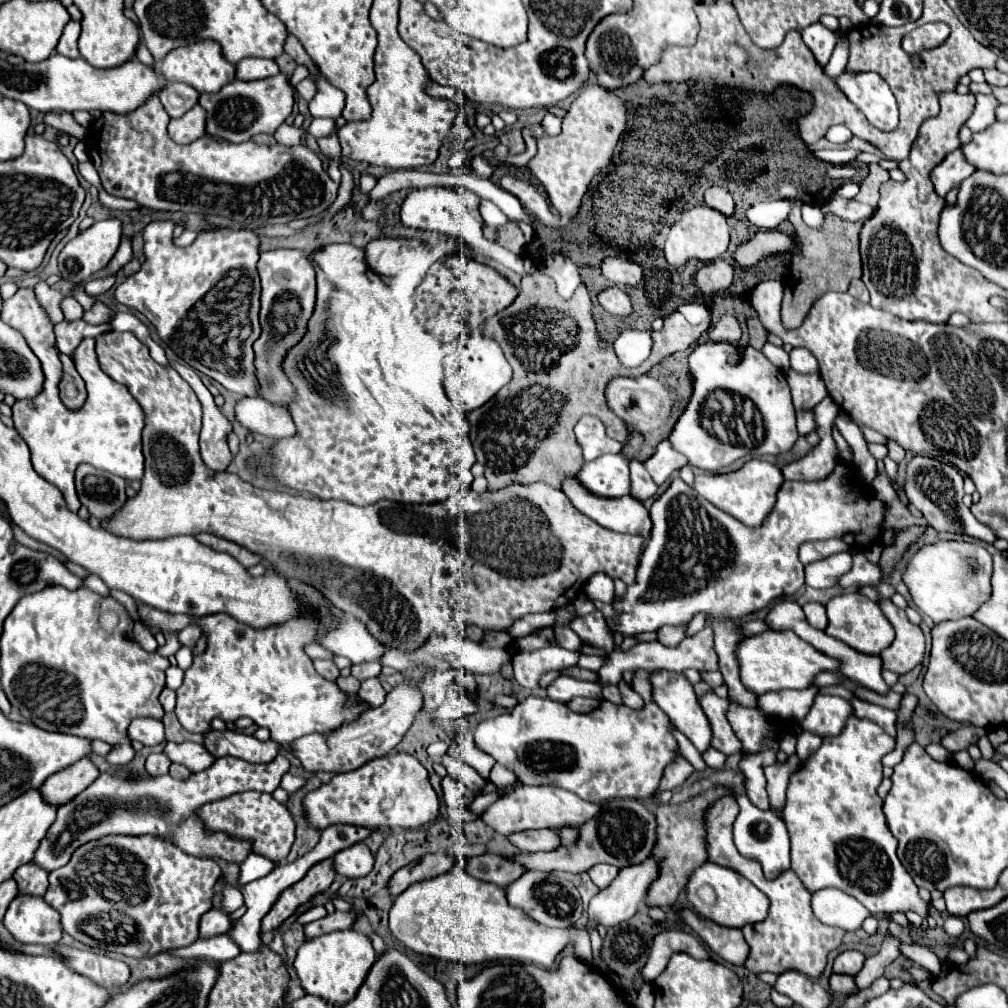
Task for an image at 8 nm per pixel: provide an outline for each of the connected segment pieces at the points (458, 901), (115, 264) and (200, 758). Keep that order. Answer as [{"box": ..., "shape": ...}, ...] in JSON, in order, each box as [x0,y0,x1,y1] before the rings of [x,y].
[{"box":[390,867,592,967],"shape":[[[454,867],[440,877],[418,881],[400,893],[390,909],[390,929],[396,939],[416,953],[466,965],[516,959],[540,967],[552,967],[556,955],[568,945],[568,941],[574,945],[574,953],[580,961],[592,963],[588,927],[574,931],[540,925],[522,909],[510,907],[504,887],[474,879],[464,867]]]},{"box":[90,235,132,279],"shape":[[[122,235],[121,242],[118,247],[118,253],[114,255],[114,259],[110,261],[110,265],[106,267],[106,269],[102,269],[102,271],[98,271],[96,275],[92,275],[90,279],[98,279],[98,277],[106,277],[106,275],[110,275],[110,273],[116,273],[122,265],[126,265],[128,261],[132,259],[132,243],[131,240]]]},{"box":[166,741,214,771],"shape":[[[168,741],[166,743],[166,749],[168,757],[174,761],[174,763],[180,763],[184,767],[188,767],[190,771],[202,771],[202,769],[208,769],[212,763],[214,763],[214,757],[198,743],[174,743],[174,741]]]}]

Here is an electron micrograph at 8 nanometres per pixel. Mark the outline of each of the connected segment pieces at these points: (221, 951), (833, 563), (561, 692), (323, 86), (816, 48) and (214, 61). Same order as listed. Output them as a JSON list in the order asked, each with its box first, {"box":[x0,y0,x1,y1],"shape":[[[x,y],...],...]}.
[{"box":[166,935,240,961],"shape":[[[222,935],[222,937],[212,937],[212,939],[198,939],[196,943],[184,947],[184,949],[170,949],[166,953],[178,955],[184,959],[208,957],[208,959],[216,959],[216,961],[228,961],[228,959],[240,955],[240,947],[236,947],[236,943],[232,943],[232,939],[228,939],[228,935]]]},{"box":[805,553,852,589],"shape":[[[836,553],[824,561],[816,561],[805,566],[805,585],[826,589],[837,584],[840,575],[848,573],[852,567],[852,555],[850,553]]]},{"box":[546,675,602,703],"shape":[[[562,675],[560,679],[556,679],[548,689],[546,689],[548,697],[560,703],[568,703],[574,697],[592,697],[592,699],[602,699],[602,689],[598,683],[590,683],[590,681],[578,681],[574,677],[566,677]]]},{"box":[310,75,344,119],"shape":[[[320,75],[316,79],[316,95],[310,101],[310,113],[312,117],[330,117],[330,119],[338,119],[342,109],[344,109],[344,93],[340,89],[336,89],[334,85],[328,83],[328,79],[324,75]]]},{"box":[802,23,836,65],"shape":[[[814,23],[802,31],[802,39],[816,55],[816,61],[820,65],[826,65],[832,55],[832,49],[836,47],[836,33],[820,23]]]},{"box":[160,41,236,93],"shape":[[[206,41],[206,43],[192,43],[186,47],[172,49],[164,61],[160,63],[160,71],[164,73],[166,81],[170,83],[186,83],[194,87],[198,93],[218,93],[224,85],[236,79],[236,69],[220,55],[220,45]]]}]

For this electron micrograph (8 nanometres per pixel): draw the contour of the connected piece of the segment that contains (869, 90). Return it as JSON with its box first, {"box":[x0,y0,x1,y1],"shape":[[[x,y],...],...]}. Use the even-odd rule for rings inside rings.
{"box":[838,73,898,131],"shape":[[[844,73],[838,77],[838,83],[848,99],[868,117],[874,127],[882,131],[894,131],[898,127],[896,99],[880,75]]]}

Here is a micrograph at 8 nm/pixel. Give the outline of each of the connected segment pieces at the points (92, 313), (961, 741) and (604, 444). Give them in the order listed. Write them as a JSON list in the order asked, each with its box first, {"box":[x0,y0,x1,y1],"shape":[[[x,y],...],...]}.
[{"box":[82,303,114,325],"shape":[[[96,303],[90,311],[84,313],[82,319],[90,325],[102,325],[102,323],[110,323],[114,319],[114,311],[110,307],[106,307],[104,303]]]},{"box":[942,725,986,753],"shape":[[[966,725],[966,727],[960,727],[960,729],[952,731],[952,733],[948,733],[948,735],[942,739],[942,745],[944,745],[948,751],[956,753],[956,751],[968,749],[970,745],[978,743],[978,739],[980,739],[982,735],[986,735],[986,729],[974,727],[974,725]]]},{"box":[576,415,620,461],"shape":[[[584,415],[576,425],[576,439],[584,451],[586,461],[594,461],[604,453],[620,453],[620,443],[606,437],[606,429],[602,421],[594,415]]]}]

